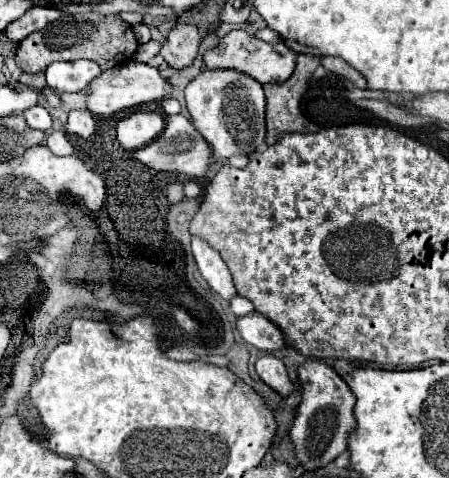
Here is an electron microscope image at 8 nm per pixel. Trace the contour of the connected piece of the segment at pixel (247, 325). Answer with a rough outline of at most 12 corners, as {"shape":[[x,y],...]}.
{"shape":[[259,313],[237,319],[237,331],[263,351],[285,347],[283,333]]}

